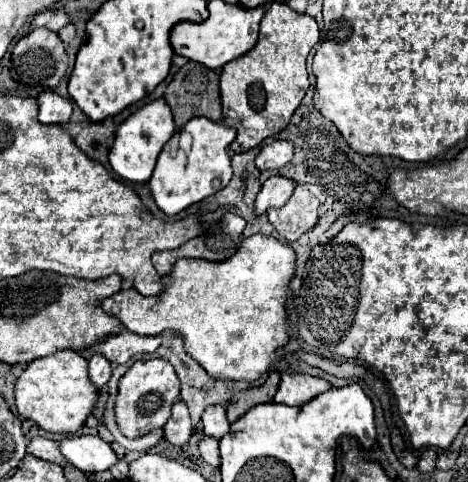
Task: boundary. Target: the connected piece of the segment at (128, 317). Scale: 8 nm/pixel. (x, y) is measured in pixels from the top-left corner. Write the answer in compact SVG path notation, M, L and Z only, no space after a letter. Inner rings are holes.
M252 235L242 241L240 249L228 261L178 261L178 265L174 265L174 273L170 275L172 281L158 297L142 297L136 289L126 289L106 297L102 301L102 309L108 315L118 317L120 323L136 335L150 335L174 329L184 337L186 353L190 353L190 357L194 357L216 379L256 381L270 369L270 363L278 359L276 351L288 343L284 301L290 295L288 285L294 277L294 259L296 253L290 245L284 245L274 237Z

